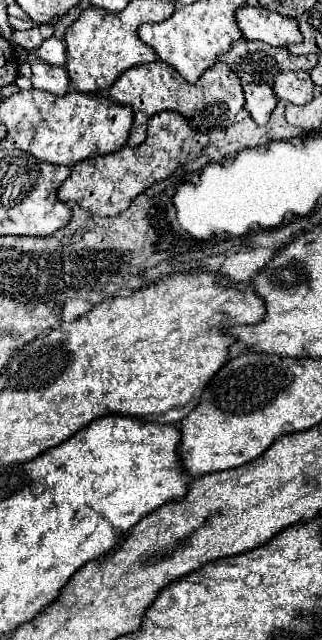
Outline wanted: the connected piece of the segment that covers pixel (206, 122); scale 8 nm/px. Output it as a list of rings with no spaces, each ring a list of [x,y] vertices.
[[[161,60],[151,62],[151,64],[133,66],[119,76],[117,84],[111,86],[109,94],[115,102],[131,106],[135,112],[135,122],[131,126],[127,146],[139,146],[141,142],[145,142],[147,122],[157,112],[163,112],[163,110],[179,112],[195,130],[213,132],[217,128],[231,126],[235,122],[235,116],[245,104],[239,76],[235,76],[235,72],[231,72],[231,68],[227,68],[227,64],[223,62],[217,62],[215,66],[211,66],[195,84],[185,82],[173,66]]]

